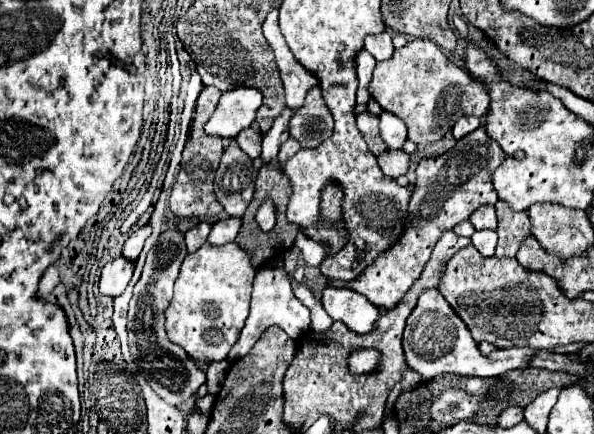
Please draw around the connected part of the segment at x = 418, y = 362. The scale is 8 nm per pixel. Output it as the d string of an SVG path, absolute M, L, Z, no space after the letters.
M426 289L418 297L414 311L410 313L404 329L404 357L408 367L418 371L426 381L444 375L476 375L476 377L500 377L512 369L530 367L530 361L538 353L538 349L496 349L494 355L480 355L476 341L472 339L464 321L454 313L454 309L446 303L446 299L438 293L438 289Z

